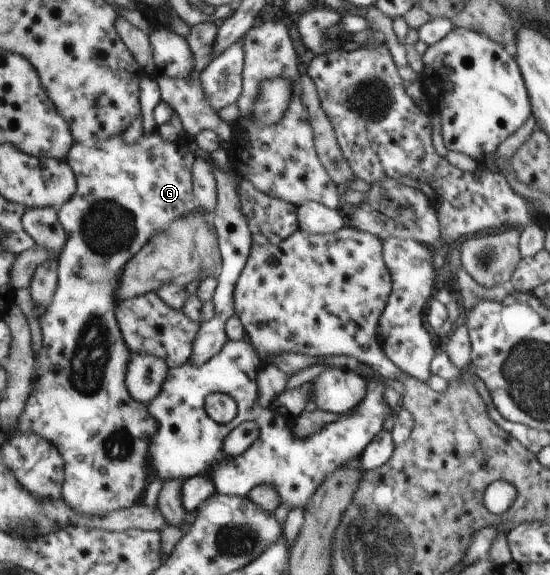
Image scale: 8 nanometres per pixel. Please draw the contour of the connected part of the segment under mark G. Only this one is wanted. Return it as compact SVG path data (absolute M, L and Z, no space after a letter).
M152 132L145 135L135 142L128 144L121 135L120 137L112 137L105 141L99 141L92 148L85 144L75 143L74 148L69 152L66 160L70 166L75 169L77 176L77 191L73 198L66 204L63 204L59 211L59 219L68 235L65 247L59 256L59 279L58 286L53 298L53 303L48 307L45 315L41 318L40 328L42 334L42 346L36 354L36 379L33 385L33 391L25 406L25 412L19 416L17 420L16 435L38 435L49 440L61 452L65 460L65 486L63 499L67 505L80 515L88 515L90 517L105 517L114 511L124 511L132 507L136 507L140 502L140 498L145 496L146 481L152 480L150 471L150 448L153 438L157 435L159 420L151 415L151 410L147 404L137 401L127 387L127 373L129 372L129 364L131 363L132 350L125 341L125 336L121 331L119 320L117 319L117 311L121 306L121 302L117 297L117 293L121 288L120 280L122 272L133 259L153 238L153 236L166 227L170 223L179 219L181 216L187 215L192 211L200 208L197 196L194 192L193 164L197 162L197 157L193 150L189 147L189 140L180 138L173 142L164 142L160 138L160 134Z

